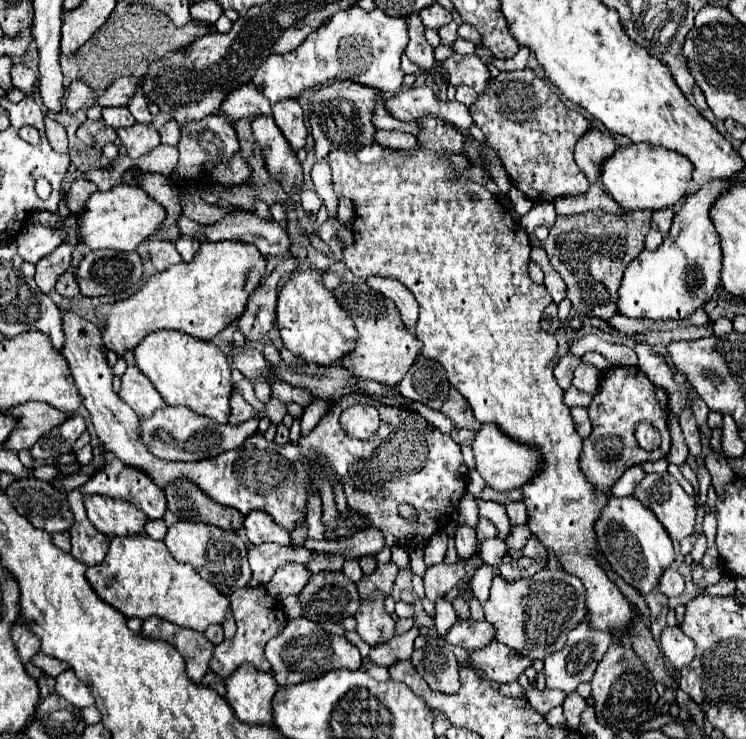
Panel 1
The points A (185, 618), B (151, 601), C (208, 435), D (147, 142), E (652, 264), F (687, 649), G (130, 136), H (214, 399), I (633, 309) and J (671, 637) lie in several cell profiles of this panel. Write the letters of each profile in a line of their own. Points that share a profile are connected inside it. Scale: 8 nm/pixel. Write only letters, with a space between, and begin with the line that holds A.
A B
C
D G
E I
F J
H

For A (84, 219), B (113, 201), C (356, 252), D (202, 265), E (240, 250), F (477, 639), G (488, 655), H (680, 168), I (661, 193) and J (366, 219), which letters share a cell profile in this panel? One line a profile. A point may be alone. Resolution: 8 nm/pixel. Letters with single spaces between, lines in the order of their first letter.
A B
C J
D E
F
G
H I

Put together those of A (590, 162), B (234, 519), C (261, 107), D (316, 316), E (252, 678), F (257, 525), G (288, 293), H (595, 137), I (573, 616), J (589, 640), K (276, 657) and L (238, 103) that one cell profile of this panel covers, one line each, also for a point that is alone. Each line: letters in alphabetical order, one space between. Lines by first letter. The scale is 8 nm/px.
A H
B
C L
D G
E
F
I
J
K

